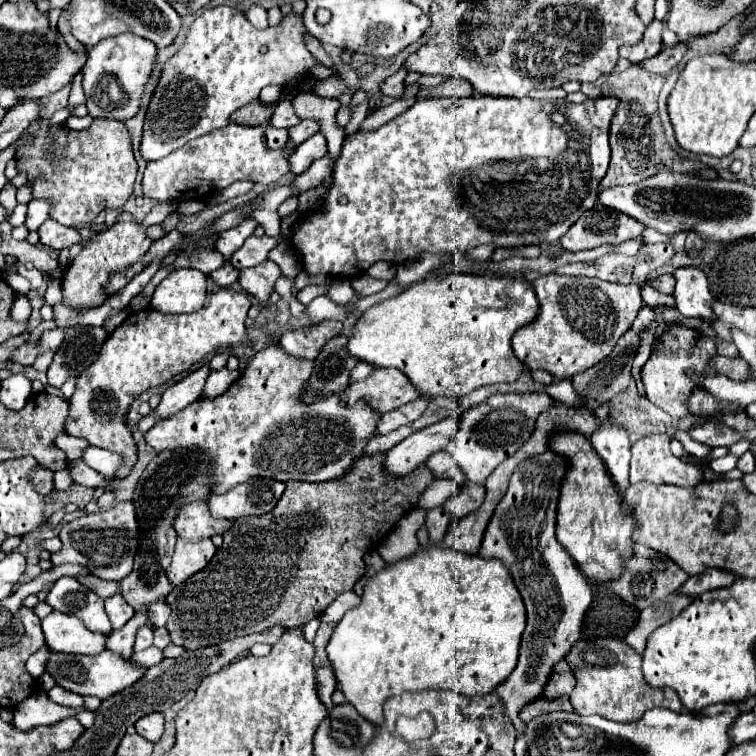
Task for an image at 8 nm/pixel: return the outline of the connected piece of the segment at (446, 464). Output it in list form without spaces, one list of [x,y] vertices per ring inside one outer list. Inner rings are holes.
[[[438,451],[438,453],[430,455],[426,459],[426,467],[434,473],[436,479],[452,479],[456,483],[466,481],[466,477],[464,477],[464,473],[460,473],[456,461],[452,457],[448,457],[448,453],[444,453],[444,451]]]

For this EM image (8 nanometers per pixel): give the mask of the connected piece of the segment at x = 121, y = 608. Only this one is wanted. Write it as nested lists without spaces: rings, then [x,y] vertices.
[[[120,591],[106,599],[106,613],[108,613],[114,629],[124,627],[134,617],[134,609],[126,603],[126,599],[122,597]]]

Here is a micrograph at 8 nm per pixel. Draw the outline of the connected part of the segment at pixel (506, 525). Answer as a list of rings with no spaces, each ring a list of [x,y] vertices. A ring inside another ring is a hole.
[[[550,451],[522,461],[512,473],[508,491],[496,505],[480,545],[480,557],[496,557],[510,569],[528,611],[528,625],[520,643],[518,665],[496,689],[498,697],[506,703],[506,713],[512,717],[518,735],[524,729],[524,723],[518,719],[518,711],[522,705],[542,695],[548,675],[552,673],[552,665],[562,661],[568,649],[580,639],[582,621],[592,603],[588,579],[576,571],[572,557],[562,549],[554,533],[558,485],[564,469],[566,459],[556,457],[556,453]]]

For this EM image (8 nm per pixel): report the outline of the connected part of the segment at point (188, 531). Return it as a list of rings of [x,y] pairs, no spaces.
[[[190,501],[180,509],[176,519],[172,521],[172,527],[180,537],[202,539],[202,537],[212,537],[216,533],[220,535],[226,533],[232,527],[232,521],[214,519],[204,501]]]

